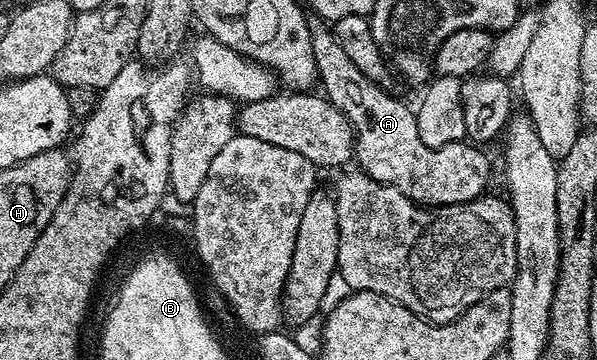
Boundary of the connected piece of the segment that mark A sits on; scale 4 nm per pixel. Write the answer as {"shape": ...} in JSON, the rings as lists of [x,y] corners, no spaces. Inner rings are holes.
{"shape":[[[321,19],[310,20],[310,36],[321,91],[326,99],[332,102],[332,106],[336,106],[336,110],[345,114],[348,122],[354,127],[354,154],[357,167],[361,171],[371,176],[376,182],[396,186],[400,194],[404,194],[414,203],[432,208],[463,204],[487,191],[486,183],[490,180],[490,162],[482,153],[485,151],[481,147],[470,142],[449,144],[439,148],[424,146],[424,138],[420,138],[418,129],[418,117],[411,105],[409,108],[404,101],[389,96],[383,85],[372,82],[367,76],[360,74],[359,68],[352,63],[352,58],[348,58],[348,54],[344,54],[344,49],[340,47],[340,42],[336,42],[333,31]]]}

